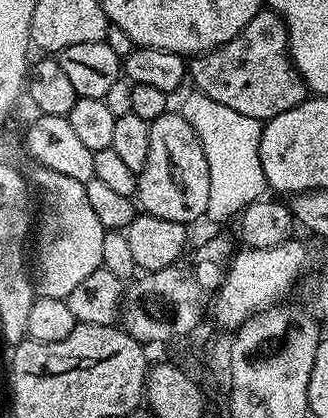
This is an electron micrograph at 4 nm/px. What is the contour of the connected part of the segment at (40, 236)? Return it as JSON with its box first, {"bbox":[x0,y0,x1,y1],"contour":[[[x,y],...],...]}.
{"bbox":[30,167,106,299],"contour":[[[43,167],[33,168],[30,181],[40,188],[38,193],[38,220],[34,225],[34,289],[39,296],[66,299],[78,283],[94,275],[102,267],[102,239],[106,230],[98,223],[98,215],[86,199],[85,182],[58,175]]]}

